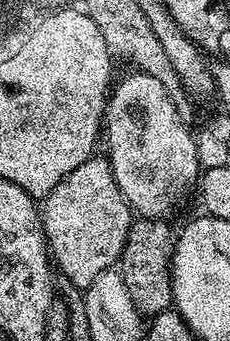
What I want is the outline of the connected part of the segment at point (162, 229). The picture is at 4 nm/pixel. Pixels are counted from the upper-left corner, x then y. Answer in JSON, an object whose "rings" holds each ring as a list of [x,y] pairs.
{"rings":[[[139,217],[131,221],[130,231],[124,240],[120,273],[128,284],[128,296],[136,304],[139,314],[153,316],[171,309],[174,289],[170,283],[170,267],[174,261],[175,231],[170,231],[169,221],[160,218]]]}

